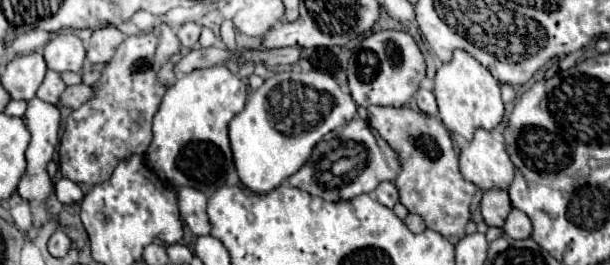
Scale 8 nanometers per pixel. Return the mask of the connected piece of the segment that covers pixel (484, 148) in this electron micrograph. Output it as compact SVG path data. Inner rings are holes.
M477 129L473 141L461 147L459 165L463 177L483 191L507 189L515 175L515 165L507 155L505 143L493 139L483 129Z

